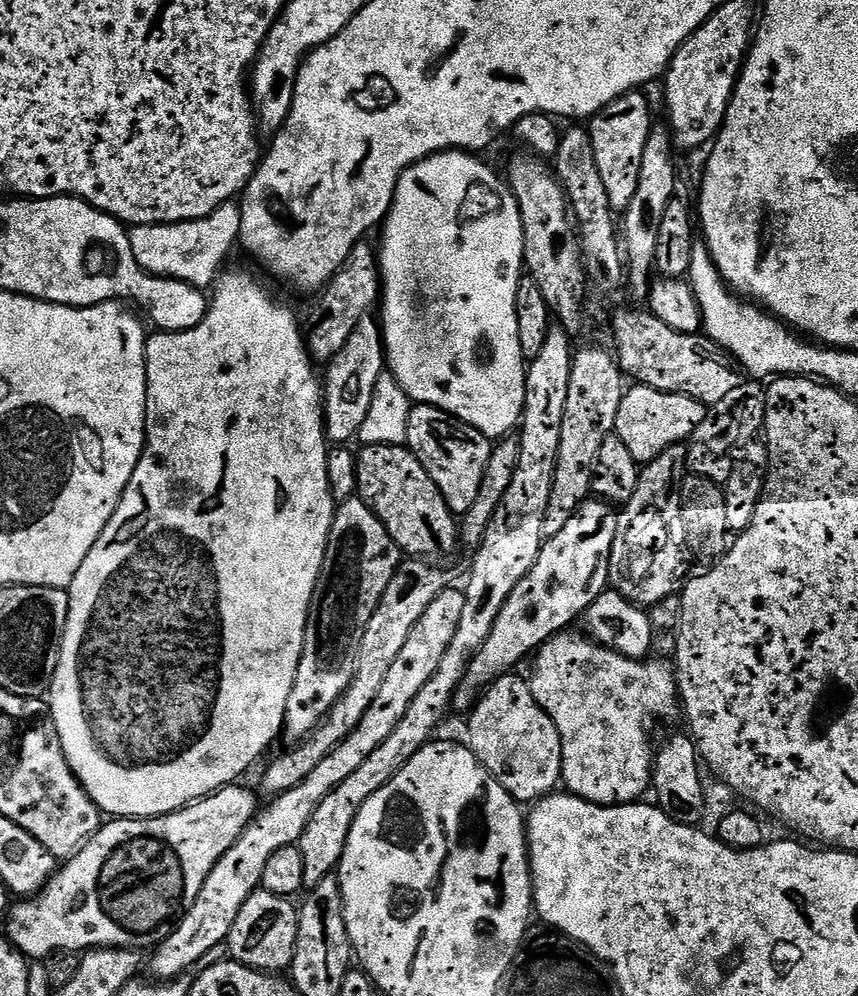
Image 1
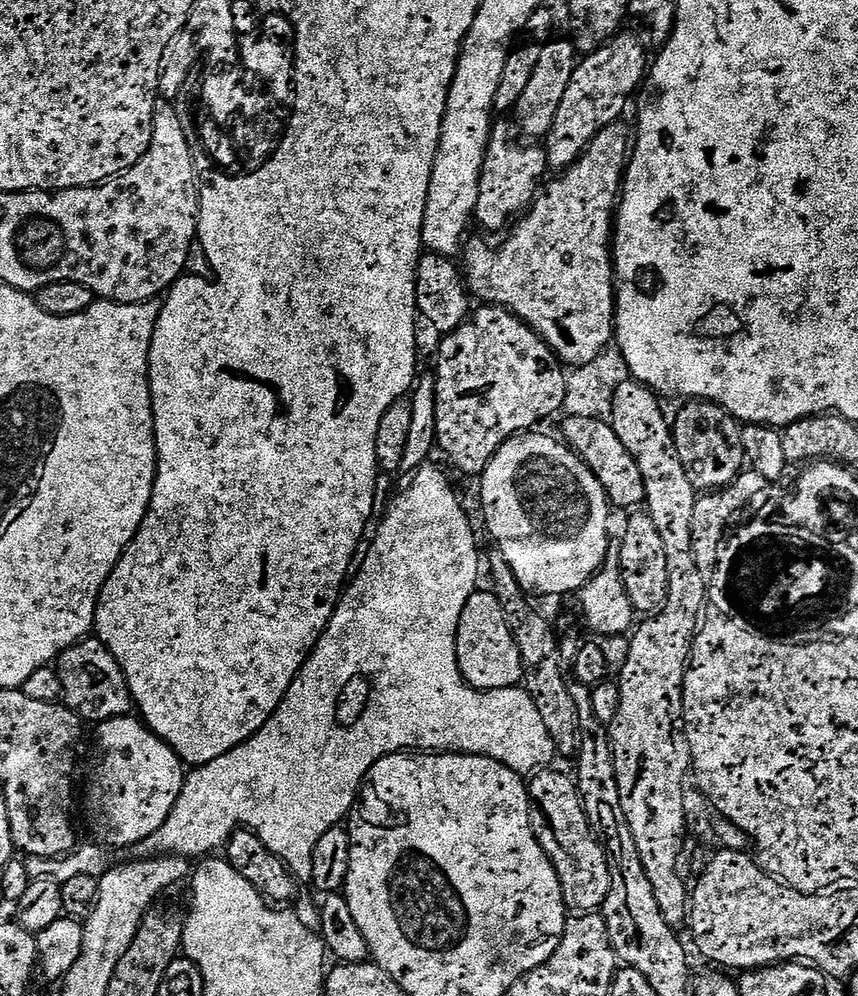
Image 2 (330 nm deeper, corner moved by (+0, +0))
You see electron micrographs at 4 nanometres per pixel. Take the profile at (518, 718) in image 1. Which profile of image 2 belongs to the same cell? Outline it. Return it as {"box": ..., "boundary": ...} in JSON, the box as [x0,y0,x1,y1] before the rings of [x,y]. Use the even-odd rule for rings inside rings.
{"box":[528,770,613,914],"boundary":[[[540,770],[528,784],[532,812],[532,829],[536,841],[552,860],[560,879],[564,906],[572,914],[596,914],[604,907],[610,894],[613,869],[599,839],[592,840],[594,828],[588,824],[577,781],[560,772]]]}

